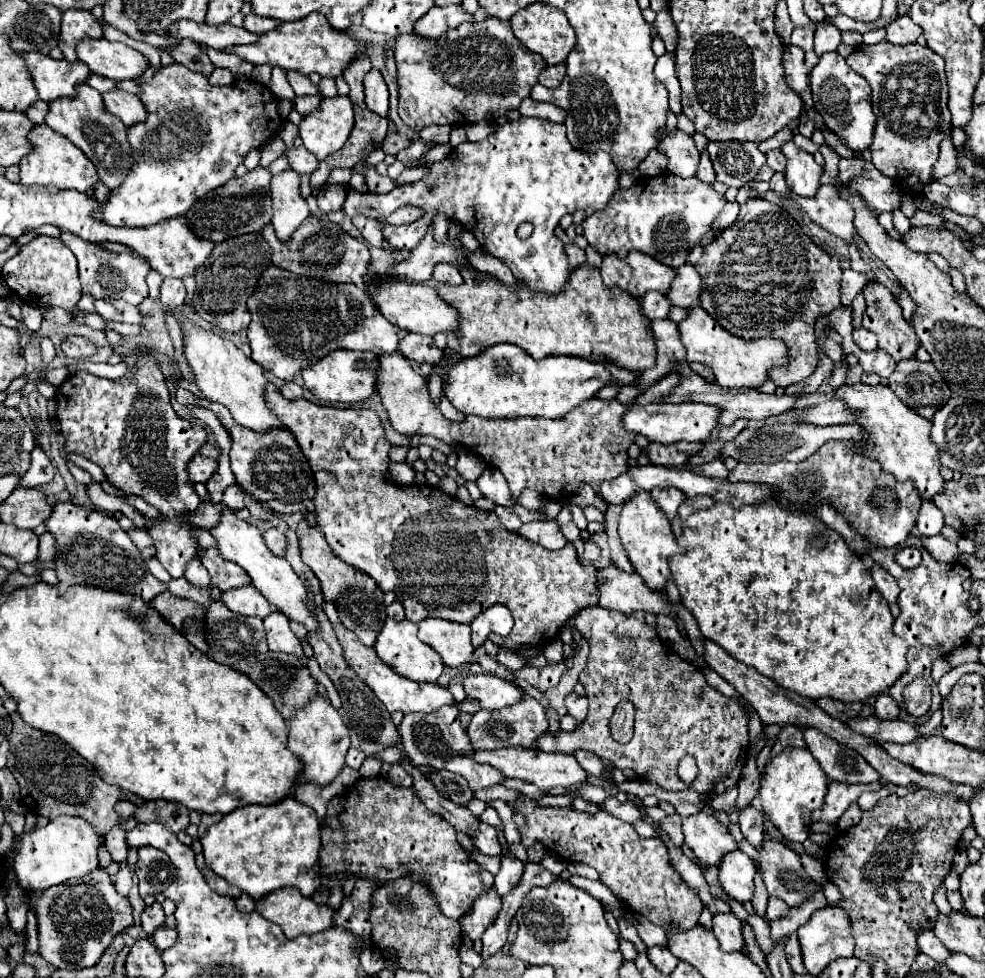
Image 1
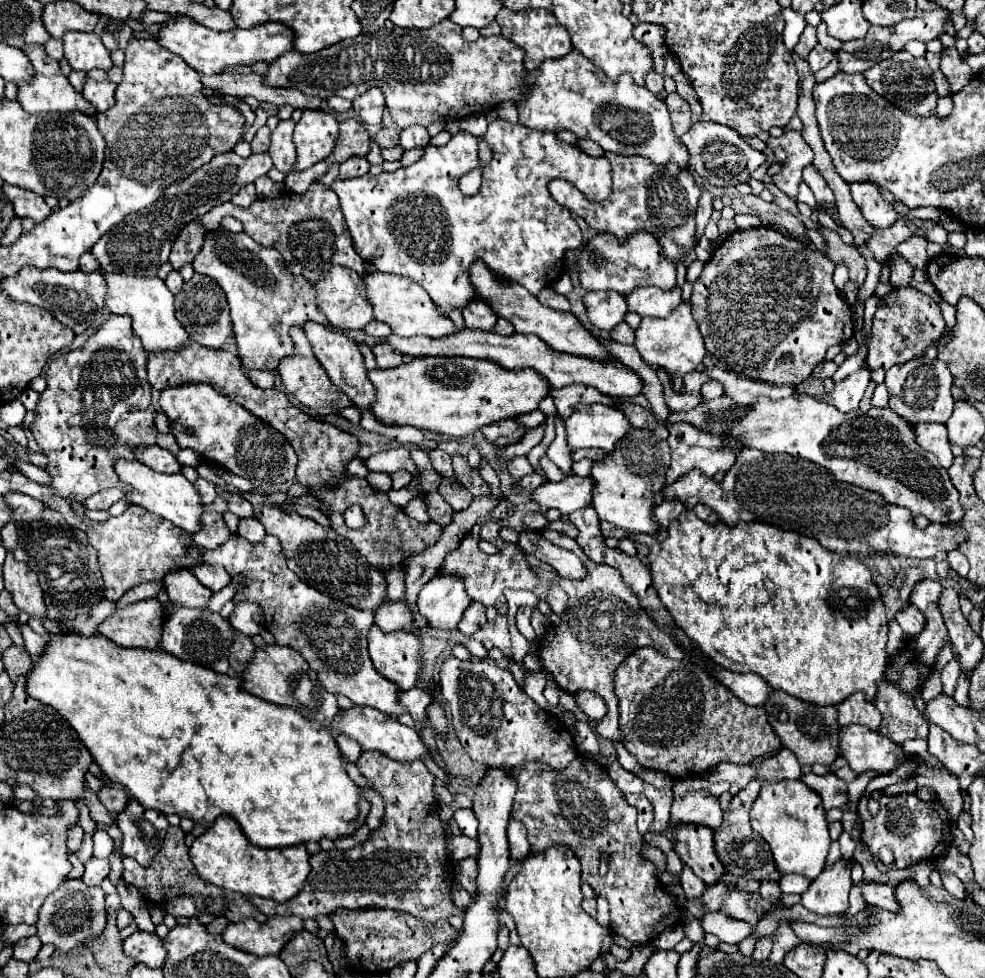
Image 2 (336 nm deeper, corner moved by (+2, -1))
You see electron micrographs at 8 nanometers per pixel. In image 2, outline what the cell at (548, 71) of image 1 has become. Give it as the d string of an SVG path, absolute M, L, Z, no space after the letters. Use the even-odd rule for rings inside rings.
M572 50L558 60L546 60L528 74L528 80L532 90L516 104L520 124L548 132L570 130L578 138L594 140L614 154L640 155L654 164L674 162L682 170L690 168L690 154L674 134L666 104L644 86L638 86L628 74L622 74L618 82L612 82L578 50ZM632 138L636 143L631 145Z

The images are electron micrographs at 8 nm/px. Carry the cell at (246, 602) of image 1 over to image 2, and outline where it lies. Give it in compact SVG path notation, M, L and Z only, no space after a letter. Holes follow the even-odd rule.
M174 570L166 574L166 592L172 602L182 606L204 608L212 598L212 590L206 590L190 570Z

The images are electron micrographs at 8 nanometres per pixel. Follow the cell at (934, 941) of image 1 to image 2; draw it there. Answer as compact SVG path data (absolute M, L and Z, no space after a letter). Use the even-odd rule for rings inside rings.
M872 882L872 884L864 886L862 894L864 894L864 900L868 904L874 904L874 906L884 908L884 910L898 910L898 906L894 902L894 888L892 886Z

